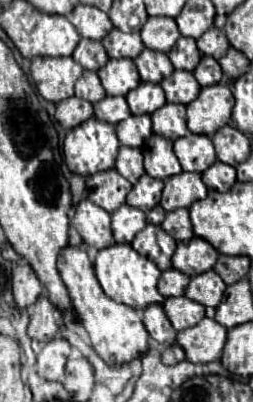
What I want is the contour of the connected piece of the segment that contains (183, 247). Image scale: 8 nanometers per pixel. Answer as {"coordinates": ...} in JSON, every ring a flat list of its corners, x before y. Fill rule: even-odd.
{"coordinates":[[192,238,188,242,178,242,172,256,172,266,186,276,198,276,200,272,212,270,218,260,218,252,202,238]]}

